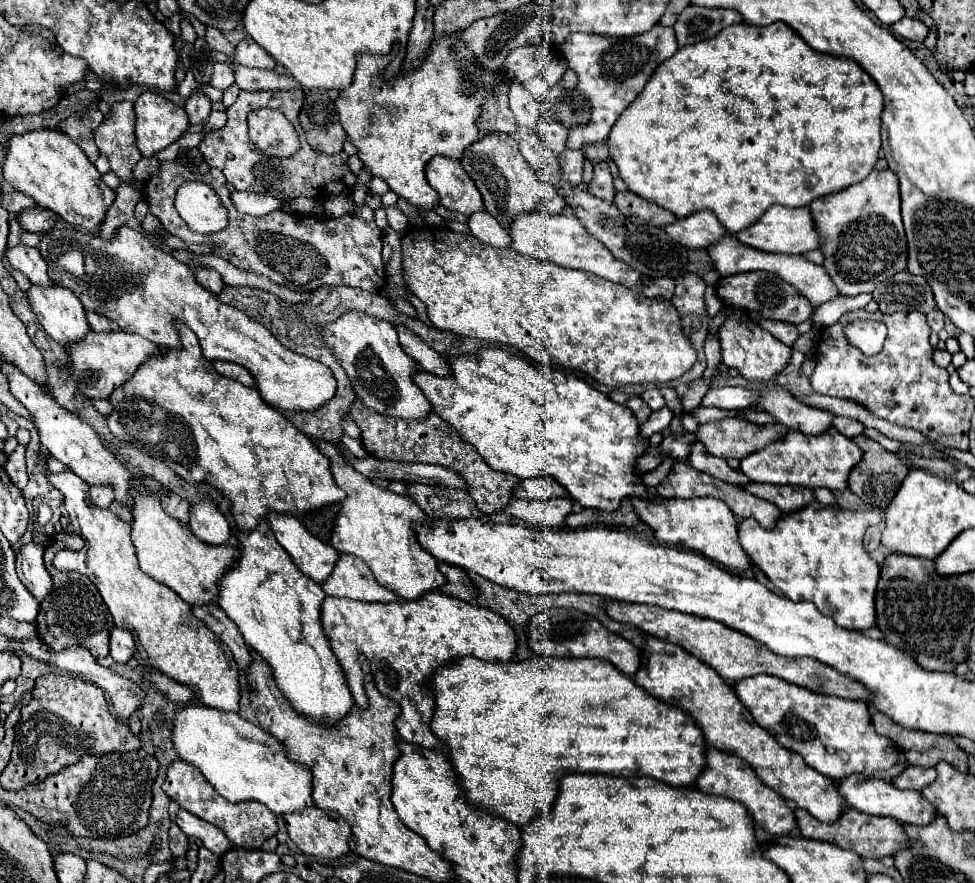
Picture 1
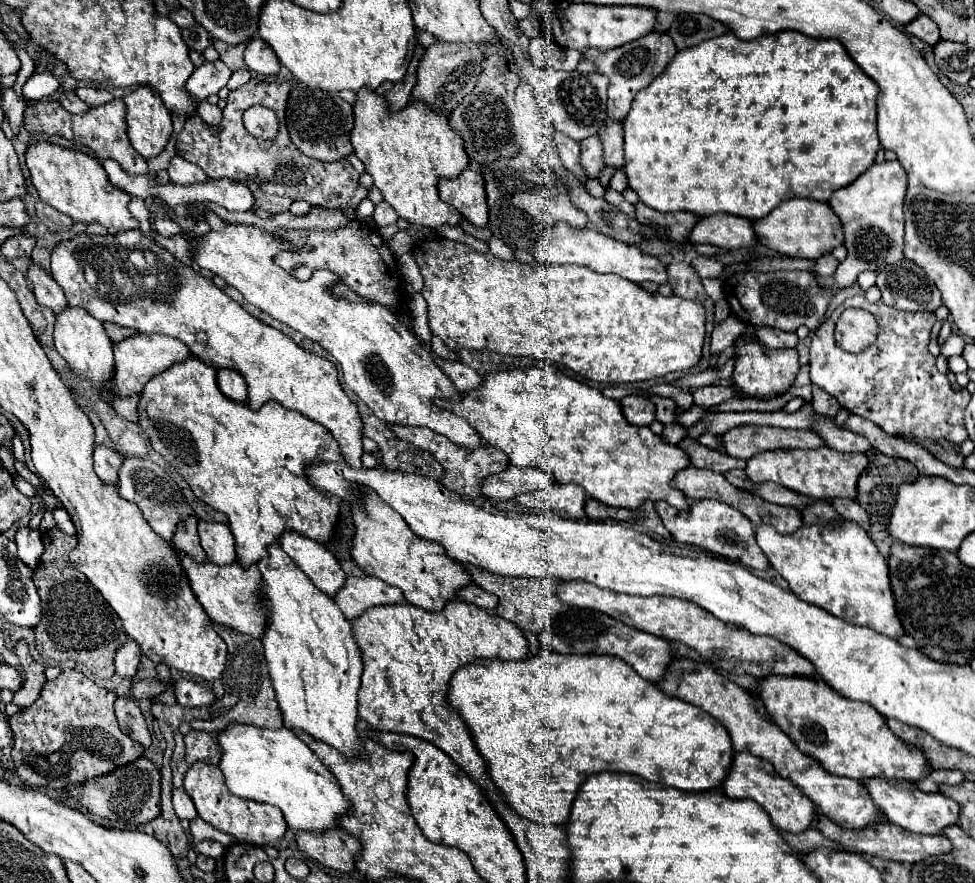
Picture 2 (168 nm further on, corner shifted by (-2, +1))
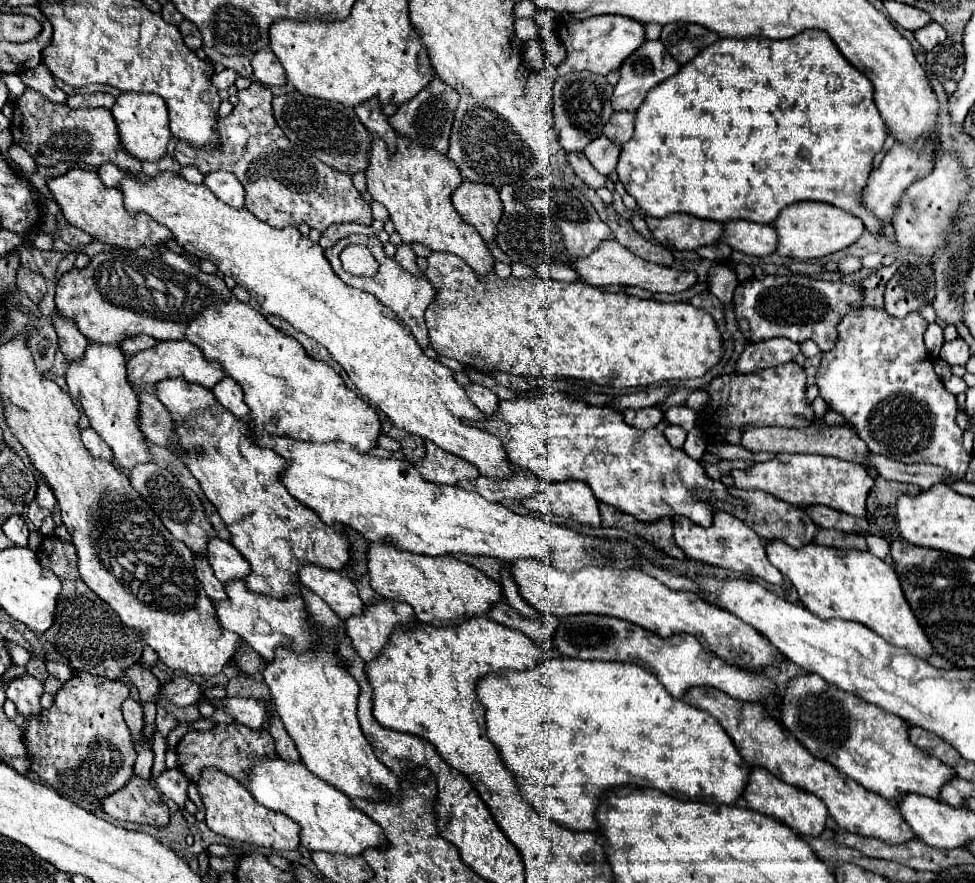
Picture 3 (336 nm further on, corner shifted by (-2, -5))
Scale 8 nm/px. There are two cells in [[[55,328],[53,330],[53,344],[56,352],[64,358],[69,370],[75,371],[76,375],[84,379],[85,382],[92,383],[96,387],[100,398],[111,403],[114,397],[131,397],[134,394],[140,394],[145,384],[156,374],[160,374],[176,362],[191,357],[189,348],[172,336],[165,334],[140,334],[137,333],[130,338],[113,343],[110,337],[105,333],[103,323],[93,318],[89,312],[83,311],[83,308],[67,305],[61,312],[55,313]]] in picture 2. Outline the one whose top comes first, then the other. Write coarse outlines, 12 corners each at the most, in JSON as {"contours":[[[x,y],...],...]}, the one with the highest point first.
{"contours":[[[83,308],[55,313],[69,370],[111,403],[114,343]],[[165,334],[114,343],[116,397],[140,394],[145,384],[189,348]]]}

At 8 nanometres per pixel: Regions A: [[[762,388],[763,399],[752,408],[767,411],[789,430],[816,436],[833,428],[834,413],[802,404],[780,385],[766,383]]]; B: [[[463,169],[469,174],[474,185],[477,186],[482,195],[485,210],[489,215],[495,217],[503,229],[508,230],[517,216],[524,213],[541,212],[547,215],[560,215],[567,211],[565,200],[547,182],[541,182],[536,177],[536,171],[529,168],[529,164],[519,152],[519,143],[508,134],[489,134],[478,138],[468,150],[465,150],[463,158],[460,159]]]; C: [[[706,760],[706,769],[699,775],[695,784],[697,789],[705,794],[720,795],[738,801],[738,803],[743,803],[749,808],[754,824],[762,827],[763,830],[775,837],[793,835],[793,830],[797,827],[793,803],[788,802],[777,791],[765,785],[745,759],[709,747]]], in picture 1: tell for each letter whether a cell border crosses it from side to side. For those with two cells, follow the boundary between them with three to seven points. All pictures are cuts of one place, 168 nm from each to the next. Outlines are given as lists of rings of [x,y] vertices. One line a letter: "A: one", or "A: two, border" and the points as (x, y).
A: one
B: one
C: one

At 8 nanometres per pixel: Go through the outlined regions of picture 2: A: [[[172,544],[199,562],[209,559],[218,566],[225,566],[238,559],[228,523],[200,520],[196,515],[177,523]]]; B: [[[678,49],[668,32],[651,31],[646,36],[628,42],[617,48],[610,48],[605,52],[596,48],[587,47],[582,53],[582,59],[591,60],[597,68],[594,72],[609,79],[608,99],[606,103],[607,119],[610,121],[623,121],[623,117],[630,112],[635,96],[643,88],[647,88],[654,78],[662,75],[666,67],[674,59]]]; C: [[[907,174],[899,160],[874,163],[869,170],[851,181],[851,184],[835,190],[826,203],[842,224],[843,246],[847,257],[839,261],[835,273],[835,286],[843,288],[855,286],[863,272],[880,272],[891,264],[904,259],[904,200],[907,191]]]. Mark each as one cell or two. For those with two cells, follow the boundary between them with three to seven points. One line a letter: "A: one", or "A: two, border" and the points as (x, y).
A: two, border (198, 519), (197, 535), (206, 558)
B: one
C: one

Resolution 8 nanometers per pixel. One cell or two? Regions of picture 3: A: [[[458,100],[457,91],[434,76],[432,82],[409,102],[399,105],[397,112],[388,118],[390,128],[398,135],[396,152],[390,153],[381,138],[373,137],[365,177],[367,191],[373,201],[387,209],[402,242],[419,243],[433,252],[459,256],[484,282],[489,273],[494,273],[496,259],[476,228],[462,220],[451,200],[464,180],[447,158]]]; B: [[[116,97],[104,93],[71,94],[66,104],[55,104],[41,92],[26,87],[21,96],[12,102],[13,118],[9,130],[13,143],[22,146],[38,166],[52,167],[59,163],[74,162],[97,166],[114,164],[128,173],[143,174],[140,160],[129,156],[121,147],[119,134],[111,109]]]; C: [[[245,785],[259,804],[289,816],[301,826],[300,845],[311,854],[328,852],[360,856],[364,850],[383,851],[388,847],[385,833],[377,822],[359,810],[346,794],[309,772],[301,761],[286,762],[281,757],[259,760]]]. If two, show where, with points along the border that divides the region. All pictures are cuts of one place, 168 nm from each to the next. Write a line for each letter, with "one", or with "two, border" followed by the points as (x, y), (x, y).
A: two, border (398, 137), (407, 137), (424, 147), (435, 149), (446, 155)
B: two, border (65, 104), (73, 108), (96, 108), (101, 106), (109, 109)
C: one

